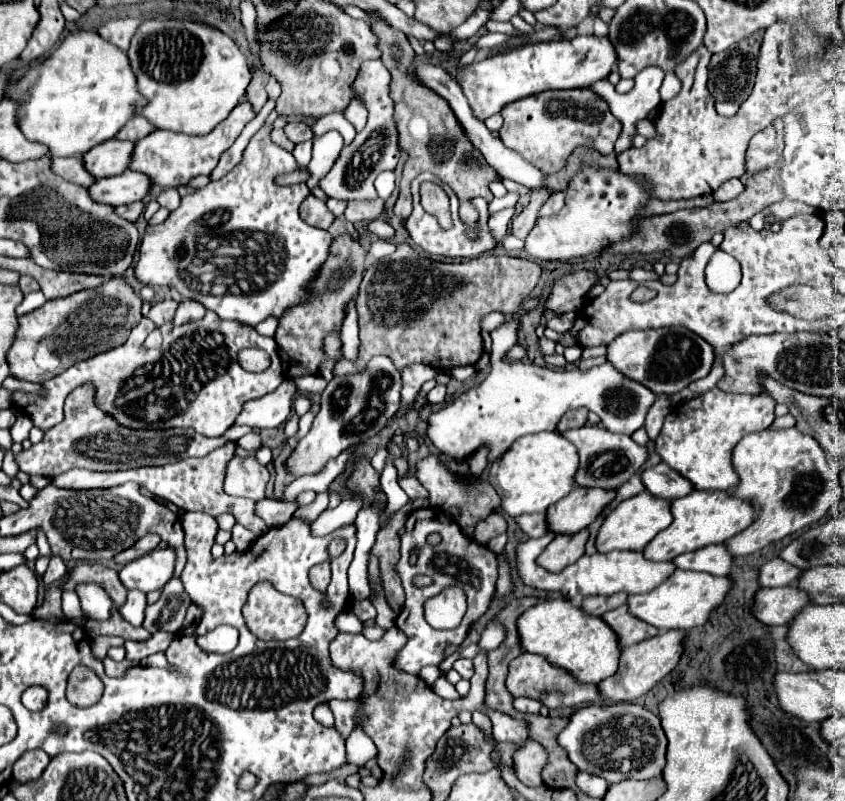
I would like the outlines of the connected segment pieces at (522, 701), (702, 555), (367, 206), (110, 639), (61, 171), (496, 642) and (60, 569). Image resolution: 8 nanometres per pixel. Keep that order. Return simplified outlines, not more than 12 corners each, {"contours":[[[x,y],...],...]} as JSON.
{"contours":[[[527,697],[514,700],[521,713],[538,713],[542,704]],[[724,544],[674,558],[680,570],[728,576],[734,558]],[[382,198],[348,202],[346,220],[376,220],[384,210]],[[96,636],[90,642],[92,654],[102,662],[108,648],[123,646],[116,636]],[[50,158],[50,170],[84,188],[94,184],[82,158]],[[493,620],[482,632],[478,645],[495,649],[504,641],[504,626]],[[52,556],[44,578],[46,586],[58,580],[64,572],[62,558]]]}

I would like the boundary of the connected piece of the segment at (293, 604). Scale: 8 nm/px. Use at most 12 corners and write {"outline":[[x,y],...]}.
{"outline":[[270,582],[249,592],[242,614],[262,640],[288,640],[306,626],[298,598]]}

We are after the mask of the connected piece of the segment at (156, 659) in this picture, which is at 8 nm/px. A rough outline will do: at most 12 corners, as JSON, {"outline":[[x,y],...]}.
{"outline":[[163,652],[149,656],[142,660],[141,665],[173,668],[168,664]]}

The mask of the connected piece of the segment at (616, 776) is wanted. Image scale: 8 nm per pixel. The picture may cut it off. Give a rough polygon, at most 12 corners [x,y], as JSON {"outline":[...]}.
{"outline":[[640,704],[578,708],[558,736],[578,770],[662,776],[666,736]]}

